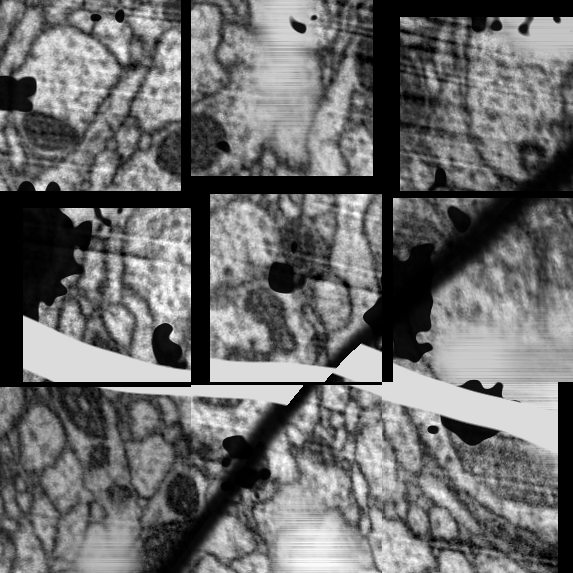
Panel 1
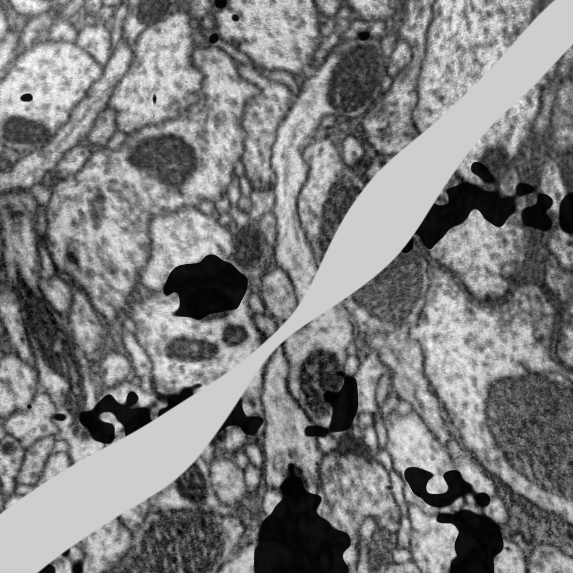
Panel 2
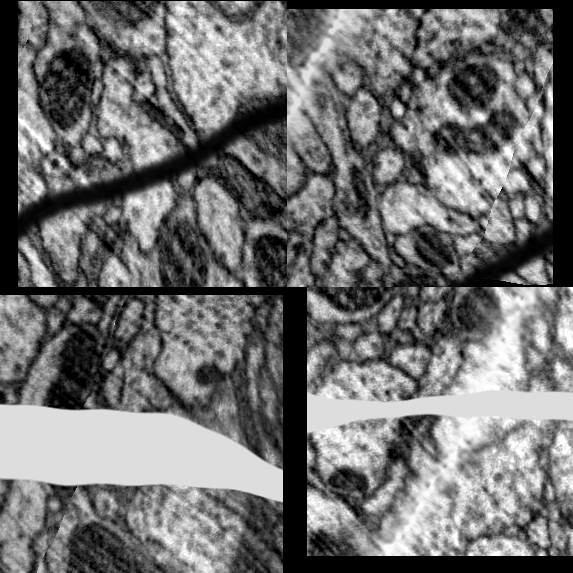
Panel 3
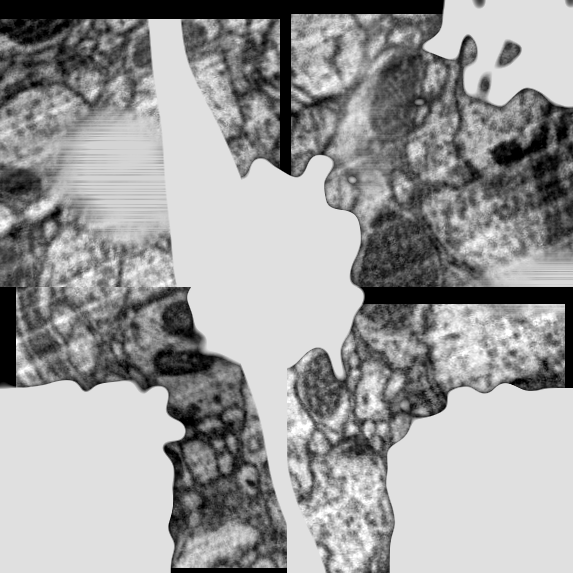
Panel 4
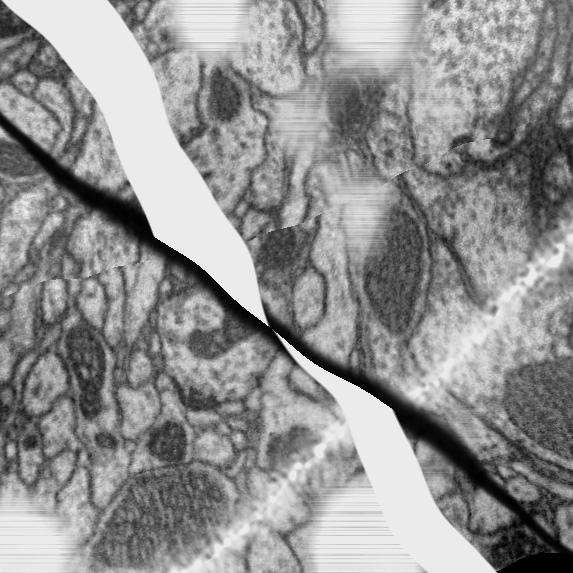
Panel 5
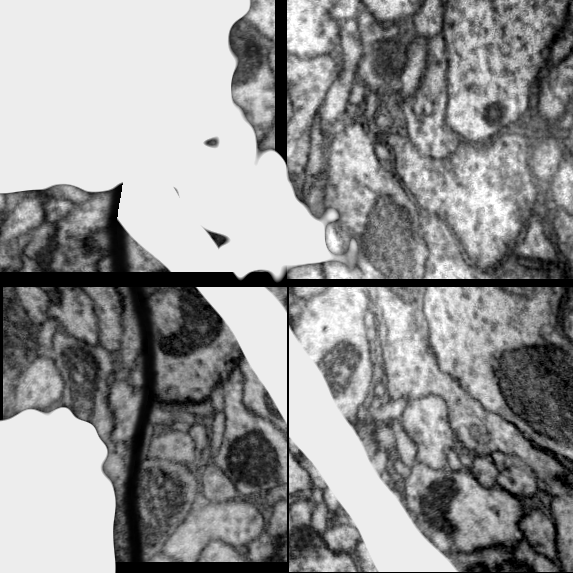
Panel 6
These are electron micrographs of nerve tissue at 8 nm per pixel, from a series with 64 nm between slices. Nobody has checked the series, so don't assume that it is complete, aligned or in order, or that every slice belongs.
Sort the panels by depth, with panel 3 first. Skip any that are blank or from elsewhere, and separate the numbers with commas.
3, 4, 2, 1, 5, 6

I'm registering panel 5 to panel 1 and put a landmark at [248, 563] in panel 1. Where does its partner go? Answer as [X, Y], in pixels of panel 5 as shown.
[294, 537]

